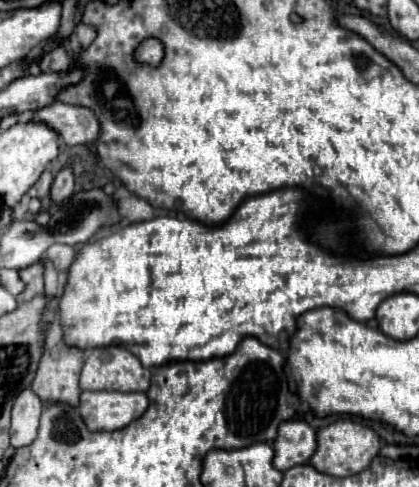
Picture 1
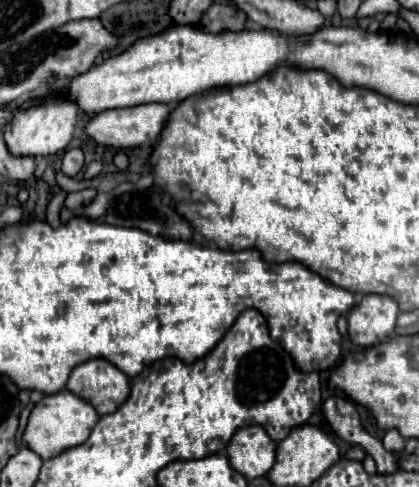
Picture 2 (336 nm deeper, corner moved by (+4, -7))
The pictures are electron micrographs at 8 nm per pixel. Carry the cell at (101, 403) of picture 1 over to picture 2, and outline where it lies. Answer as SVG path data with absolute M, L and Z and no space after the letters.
M60 390L54 396L44 396L30 412L28 424L22 434L22 444L28 446L32 452L36 452L42 460L50 460L58 454L62 454L68 448L74 448L82 444L88 436L94 424L98 422L98 412L86 404L86 400L74 396L70 390Z

